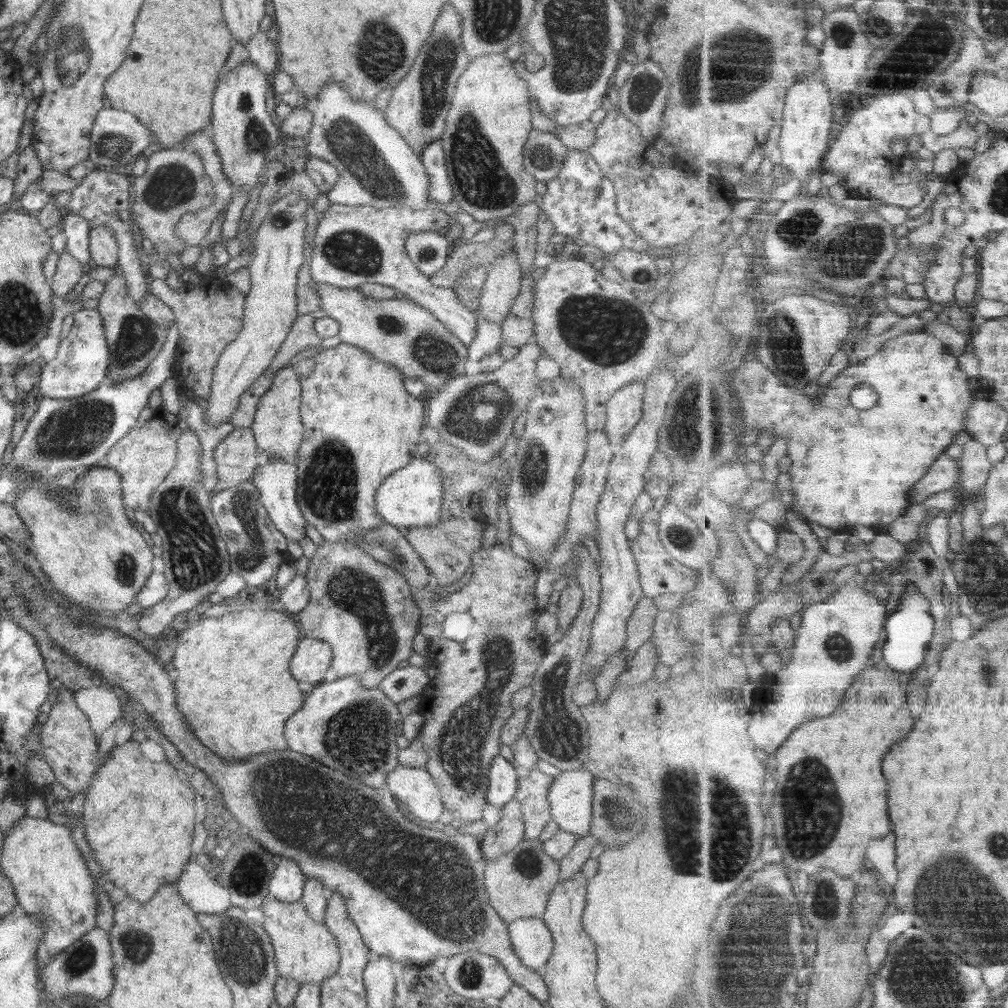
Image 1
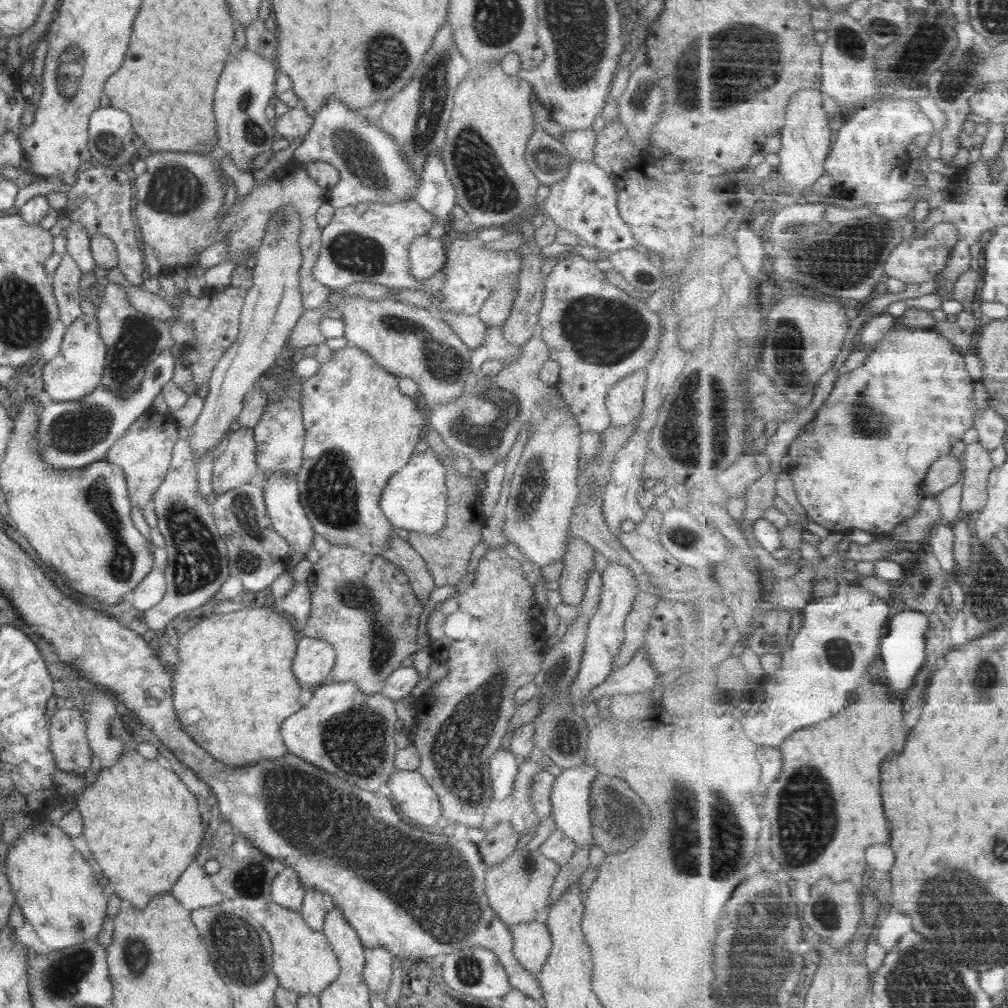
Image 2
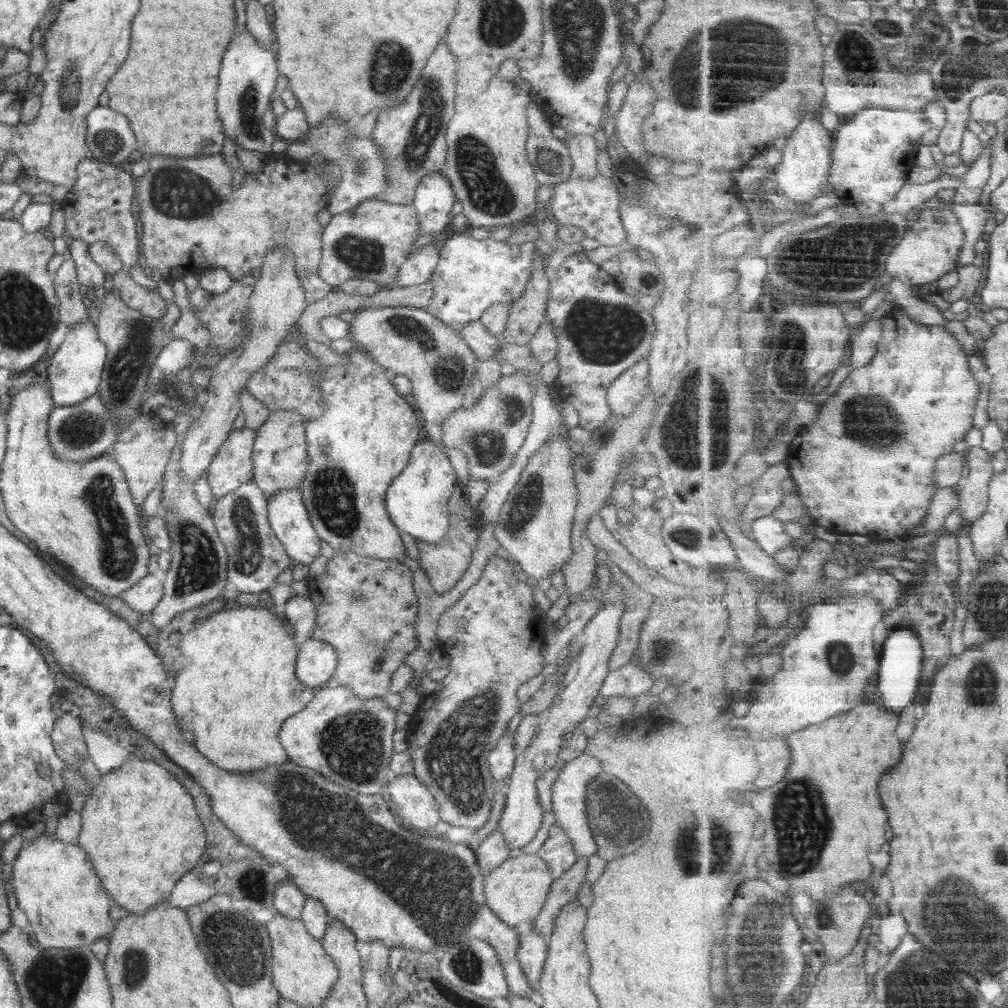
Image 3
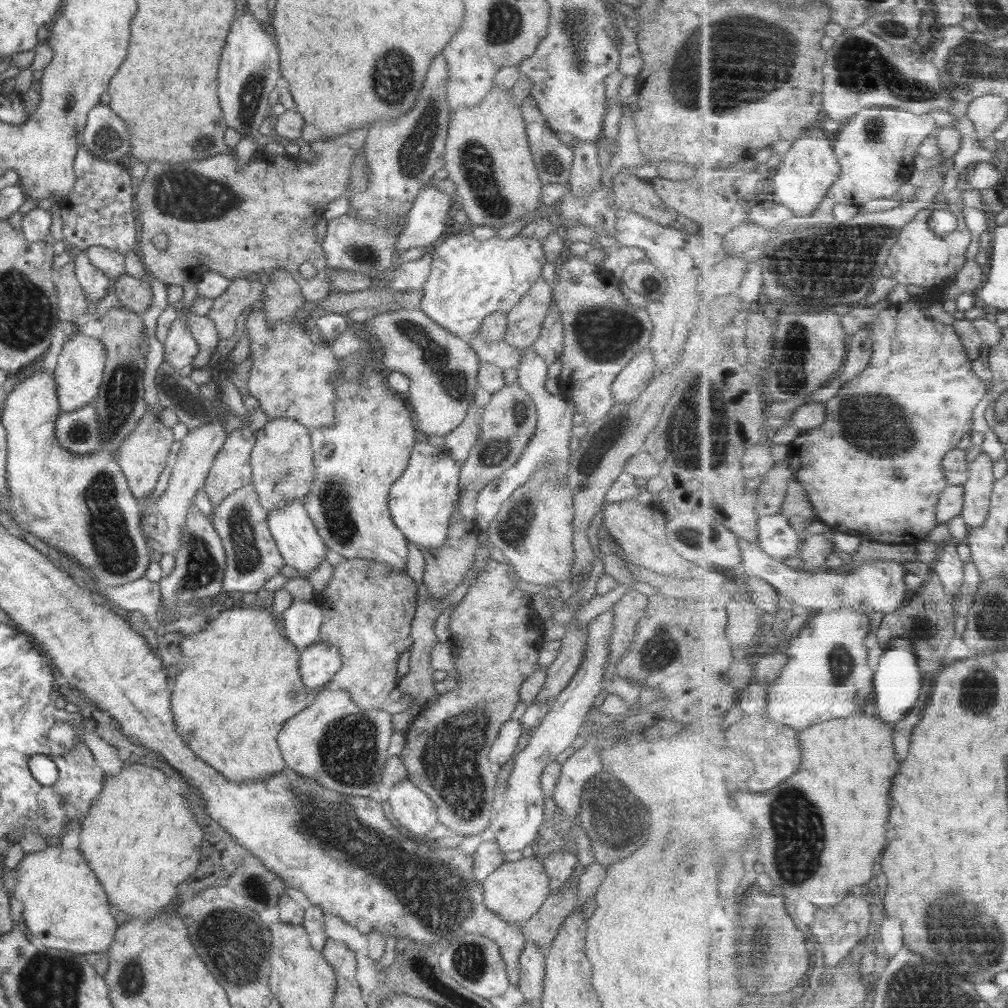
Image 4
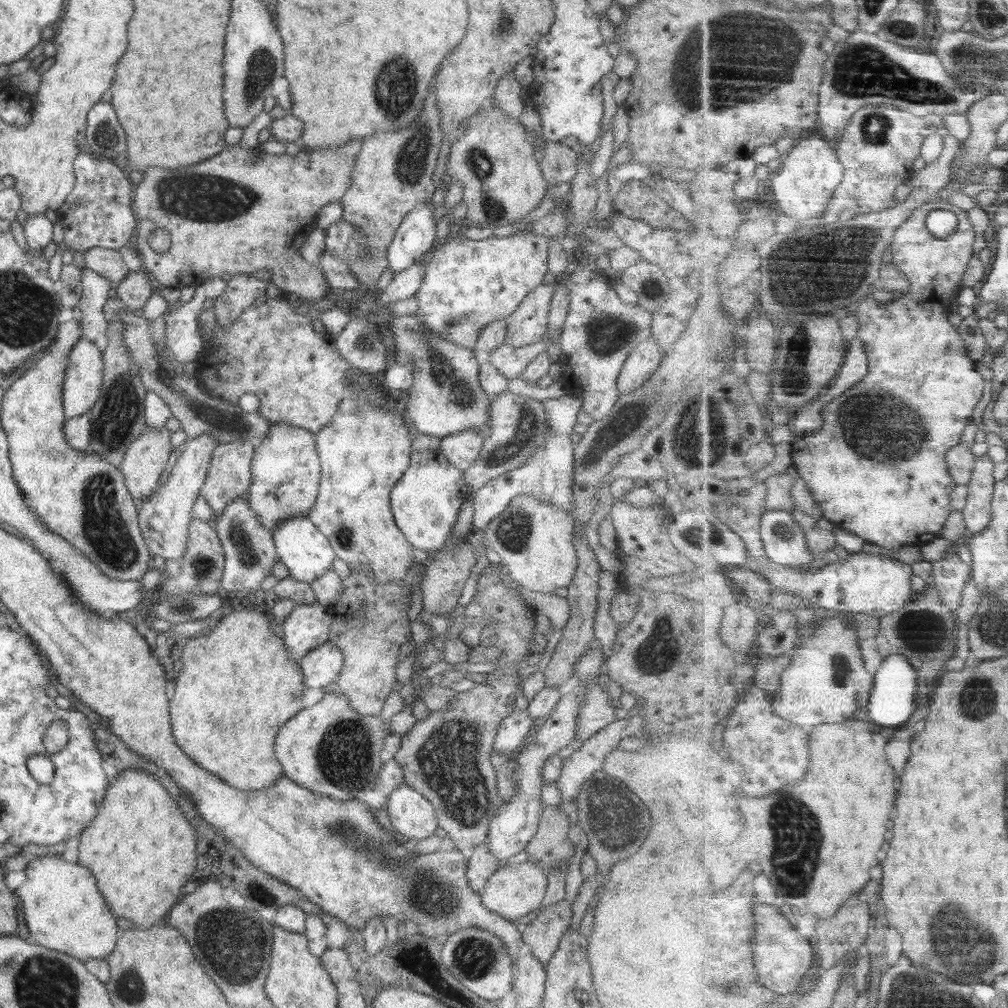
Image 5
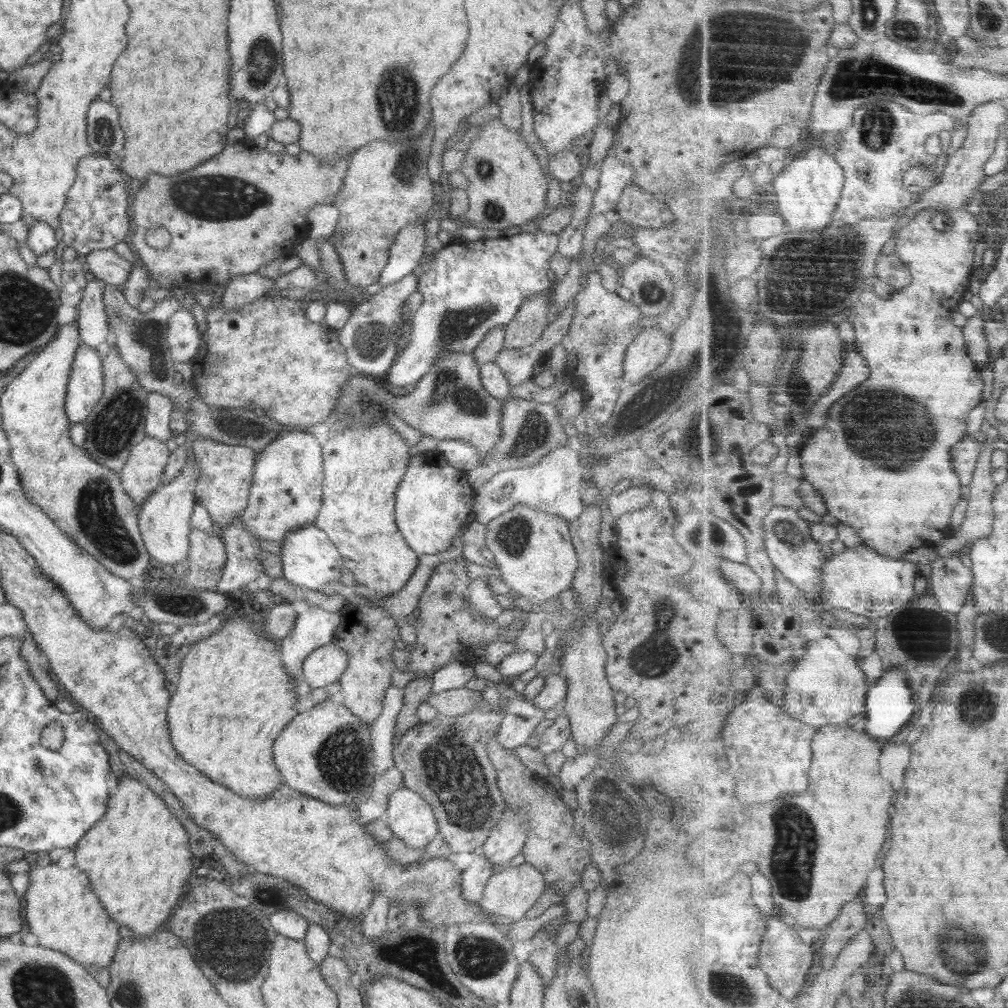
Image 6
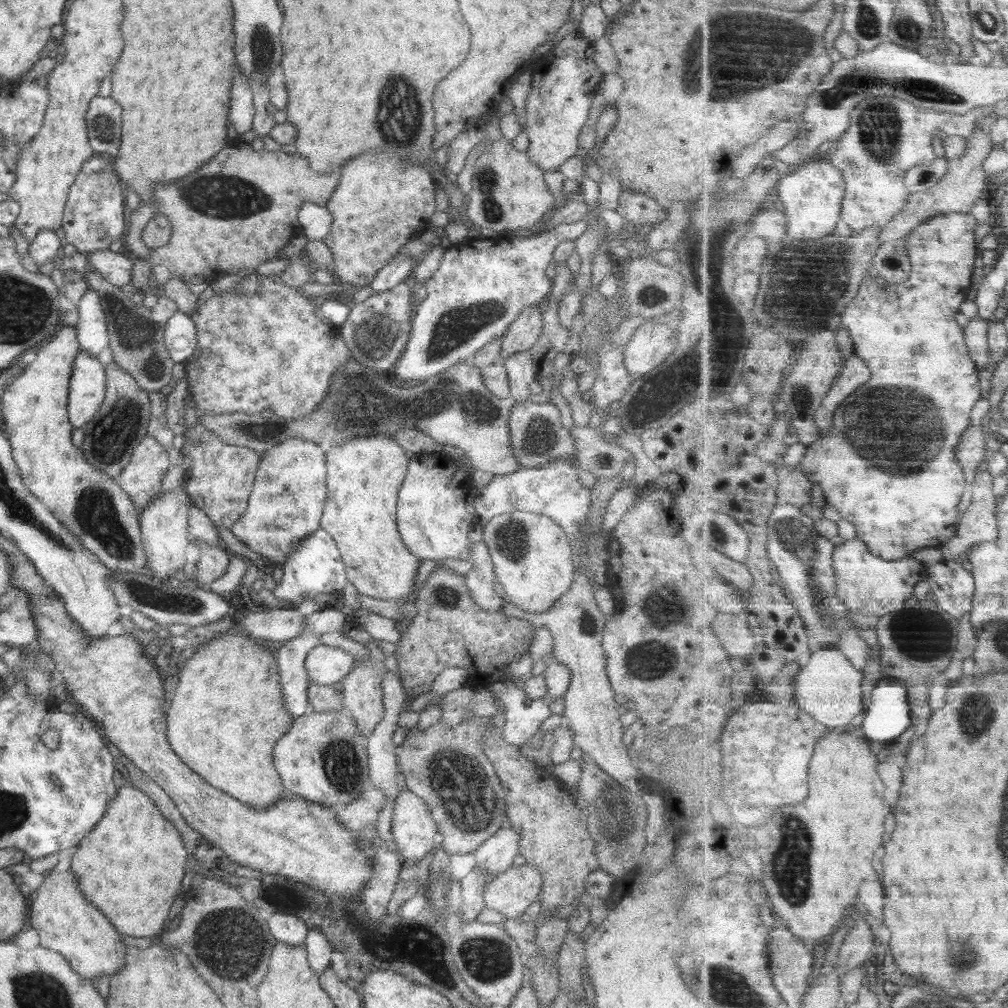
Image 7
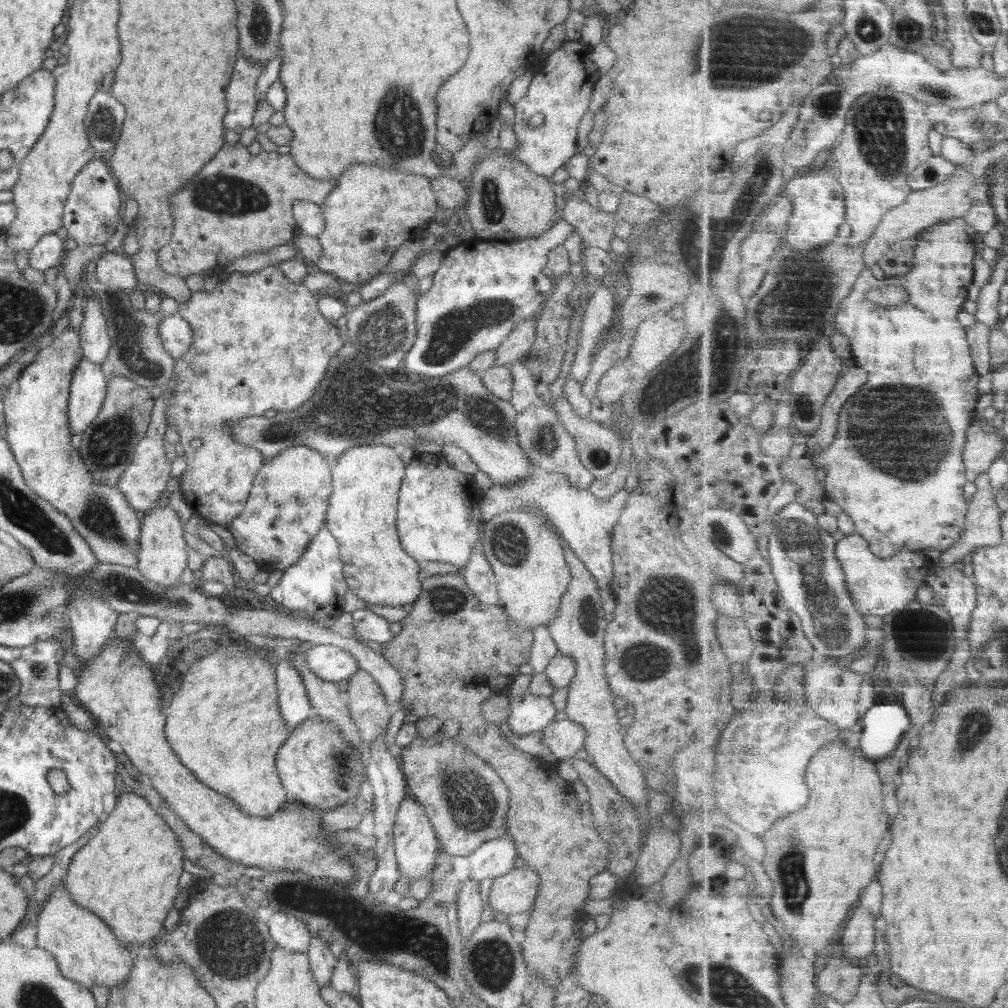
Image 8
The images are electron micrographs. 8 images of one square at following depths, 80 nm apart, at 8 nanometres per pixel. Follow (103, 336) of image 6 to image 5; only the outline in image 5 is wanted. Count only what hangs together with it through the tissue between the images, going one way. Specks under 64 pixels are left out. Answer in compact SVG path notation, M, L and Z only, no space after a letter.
M81 263L80 267L83 291L77 307L83 312L83 319L80 320L81 335L90 342L94 342L103 353L108 346L106 334L102 335L102 330L105 332L107 330L108 315L102 313L102 308L109 298L111 282Z

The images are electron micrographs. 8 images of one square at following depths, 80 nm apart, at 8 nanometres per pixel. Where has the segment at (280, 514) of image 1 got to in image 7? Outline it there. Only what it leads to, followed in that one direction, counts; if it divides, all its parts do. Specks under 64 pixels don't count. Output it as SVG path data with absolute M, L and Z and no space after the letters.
M318 528L314 534L300 540L296 550L286 558L286 561L286 564L280 566L284 576L277 585L277 590L272 593L278 600L288 604L292 603L295 607L303 602L316 600L323 594L340 595L344 586L348 584L345 565L338 546L322 528Z

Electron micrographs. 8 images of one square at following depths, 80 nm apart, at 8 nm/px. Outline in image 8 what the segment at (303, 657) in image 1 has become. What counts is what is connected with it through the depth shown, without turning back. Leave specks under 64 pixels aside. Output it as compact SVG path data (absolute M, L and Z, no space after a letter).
M333 644L310 646L305 655L310 671L324 681L337 684L352 678L361 669L349 652Z

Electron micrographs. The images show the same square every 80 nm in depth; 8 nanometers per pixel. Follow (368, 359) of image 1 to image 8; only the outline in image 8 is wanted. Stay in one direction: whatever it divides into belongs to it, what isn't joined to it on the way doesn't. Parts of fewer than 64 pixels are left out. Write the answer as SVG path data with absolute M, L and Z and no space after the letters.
M390 446L348 448L332 466L332 486L334 486L334 490L332 490L330 506L328 506L328 512L326 512L325 527L338 540L348 588L371 607L373 605L412 606L422 590L423 575L419 571L420 564L402 550L398 534L396 534L398 490L400 490L404 472L406 472L404 466L400 456Z

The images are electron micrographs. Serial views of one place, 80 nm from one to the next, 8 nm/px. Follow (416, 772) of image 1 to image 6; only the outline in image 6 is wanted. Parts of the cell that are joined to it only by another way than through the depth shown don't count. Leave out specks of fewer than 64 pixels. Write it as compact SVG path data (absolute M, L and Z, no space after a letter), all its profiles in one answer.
M405 786L396 789L384 809L384 824L408 848L426 848L439 833L432 807Z

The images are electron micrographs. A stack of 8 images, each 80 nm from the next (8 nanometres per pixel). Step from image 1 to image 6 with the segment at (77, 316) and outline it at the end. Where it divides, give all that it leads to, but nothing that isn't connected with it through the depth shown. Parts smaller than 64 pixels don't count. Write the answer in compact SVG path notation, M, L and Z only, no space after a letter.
M82 343L76 349L65 396L65 413L71 423L84 423L101 399L103 368L95 349Z

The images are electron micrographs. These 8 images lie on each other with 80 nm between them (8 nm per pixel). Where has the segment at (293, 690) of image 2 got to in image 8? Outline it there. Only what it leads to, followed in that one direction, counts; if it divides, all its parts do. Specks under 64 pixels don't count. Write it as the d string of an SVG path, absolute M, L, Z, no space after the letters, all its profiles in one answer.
M232 641L230 646L216 648L210 656L204 656L190 666L192 676L184 676L180 690L172 698L165 722L165 735L174 754L201 783L233 800L247 815L262 818L273 815L290 800L275 765L276 751L291 732L279 711L274 665L274 660L265 651L255 648L251 651L244 641Z

